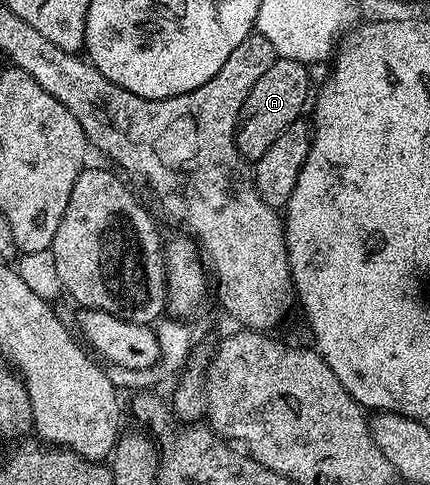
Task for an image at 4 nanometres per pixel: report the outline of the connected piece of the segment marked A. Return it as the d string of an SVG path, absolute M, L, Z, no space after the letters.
M279 57L273 62L271 69L267 69L267 73L263 73L263 77L259 77L259 81L255 81L255 89L251 89L251 93L247 93L247 101L243 101L243 109L237 119L237 148L244 159L256 161L259 157L263 157L263 153L267 153L267 149L271 149L271 145L275 145L277 138L296 119L302 118L303 112L301 110L304 107L306 110L311 99L311 91L309 95L309 71L310 68L306 64Z

